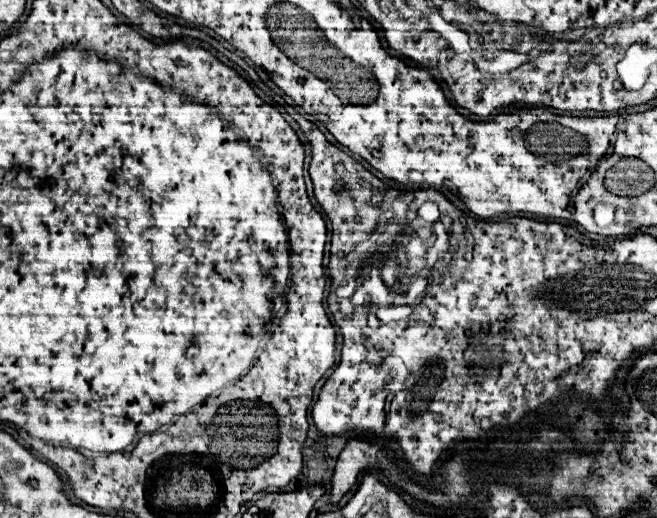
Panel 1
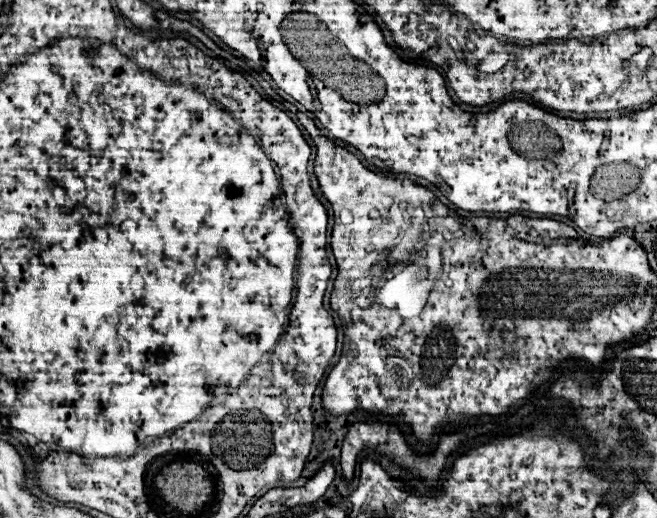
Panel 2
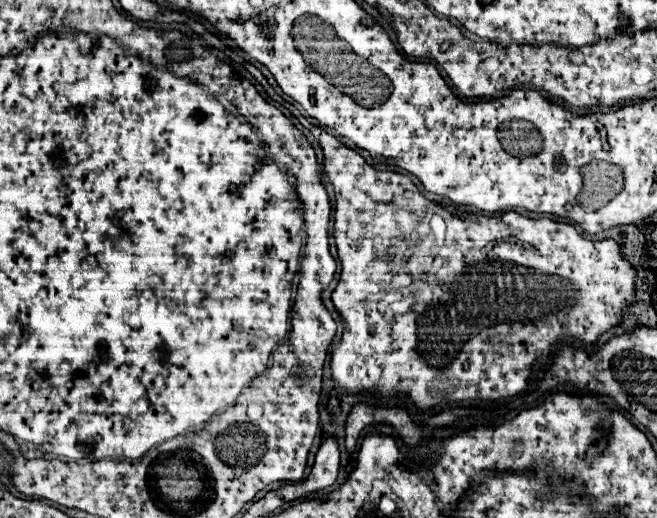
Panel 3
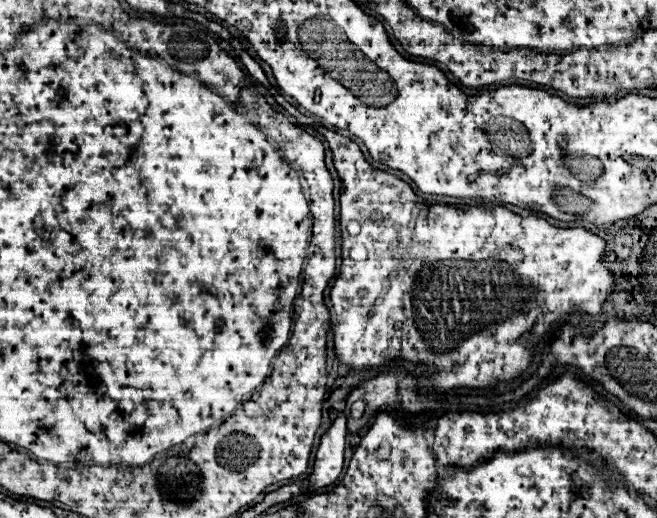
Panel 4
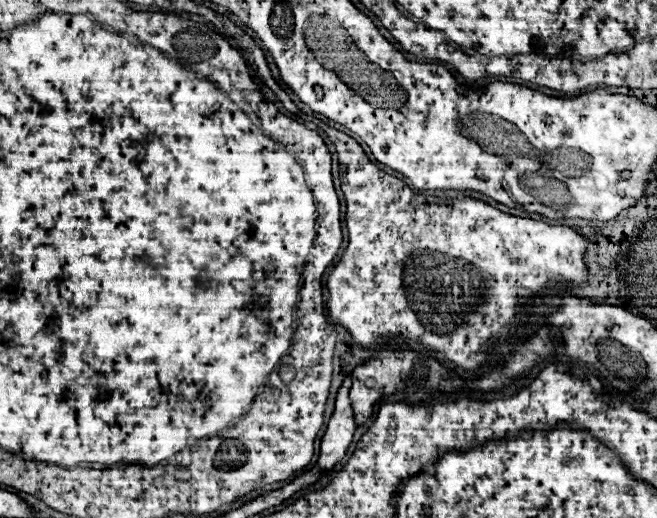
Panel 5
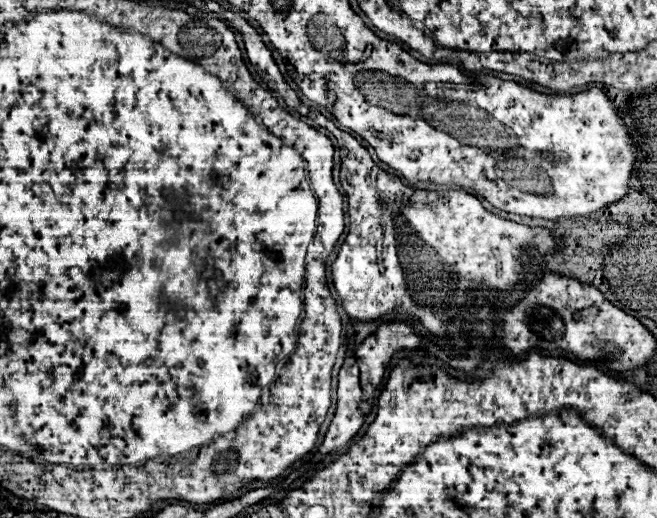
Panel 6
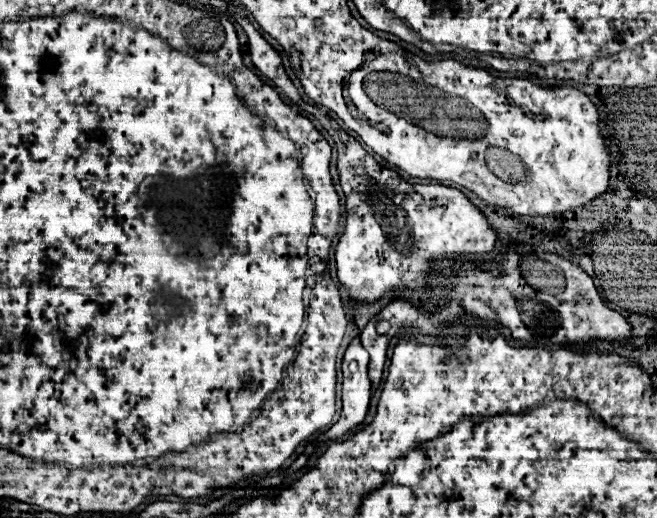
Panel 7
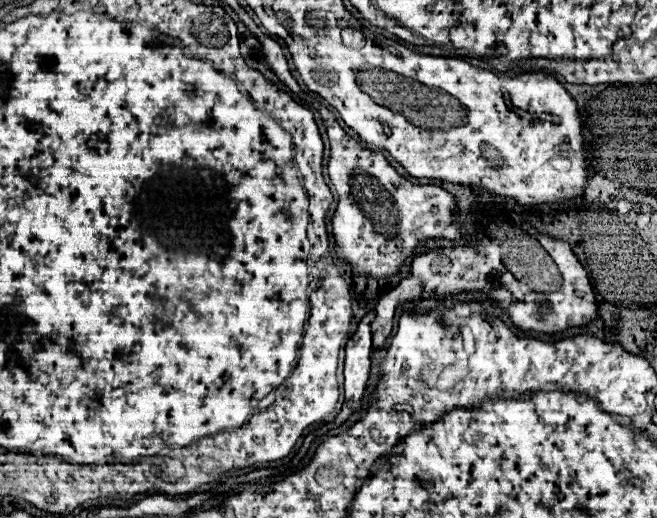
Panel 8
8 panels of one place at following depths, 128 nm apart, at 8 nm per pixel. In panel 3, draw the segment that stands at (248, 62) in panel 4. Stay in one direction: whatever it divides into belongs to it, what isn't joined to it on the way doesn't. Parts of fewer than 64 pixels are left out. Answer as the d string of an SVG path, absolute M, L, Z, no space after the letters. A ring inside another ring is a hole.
M244 61L244 67L263 86L271 99L287 108L320 142L322 152L324 152L324 172L326 172L328 180L334 186L334 192L336 192L334 238L336 238L336 248L338 248L338 258L340 258L340 264L342 264L342 272L340 272L338 286L332 292L332 302L334 302L336 310L340 312L340 316L344 320L344 332L342 332L342 342L332 352L330 370L332 370L332 380L336 384L336 390L340 394L368 392L368 394L374 394L376 398L384 398L384 400L392 398L396 394L398 396L404 394L404 396L412 398L412 402L416 404L418 412L424 412L424 410L428 410L428 408L432 408L436 404L442 404L442 402L456 402L456 400L474 398L474 396L490 400L490 402L502 400L502 398L508 398L508 396L516 396L516 394L526 390L526 382L529 382L528 378L532 374L532 366L536 364L536 360L540 356L548 356L550 350L556 350L554 346L558 346L558 342L566 342L562 338L566 338L566 336L570 336L574 332L574 326L570 324L570 316L576 316L576 338L584 340L588 344L596 344L602 334L606 334L608 330L612 330L612 328L616 328L620 324L622 312L636 302L636 288L634 288L636 268L622 256L622 246L616 244L614 240L610 240L610 238L608 240L586 240L570 224L555 222L548 218L526 218L526 216L520 216L516 212L506 212L506 214L502 214L498 218L466 214L464 220L460 220L458 216L452 216L450 212L440 208L436 202L426 200L420 194L418 186L410 178L406 178L402 174L394 174L394 172L374 170L372 166L368 166L366 160L360 154L356 154L350 148L346 148L340 140L336 140L334 136L326 134L321 127L309 123L291 103L276 95L275 90L268 83L265 76L255 66ZM434 214L442 216L444 222L446 222L446 234L442 238L436 237L430 230L430 218ZM436 392L442 394L442 398L446 398L446 400L428 400L428 394L436 394Z

